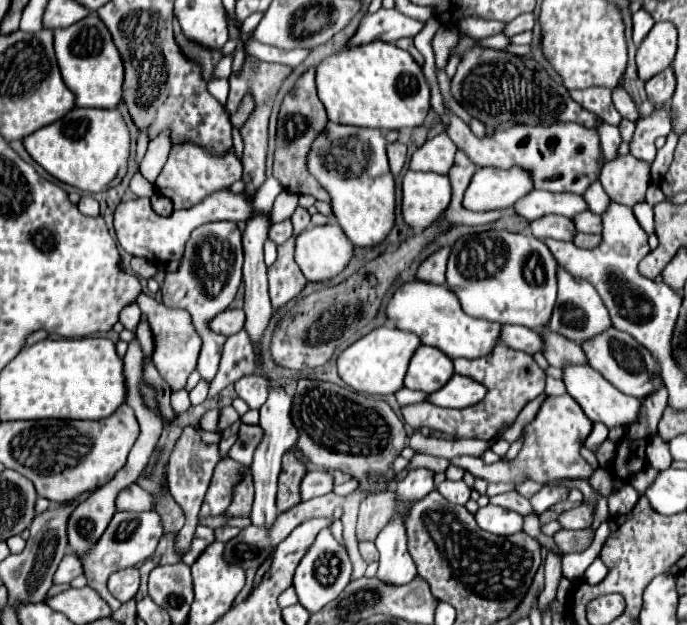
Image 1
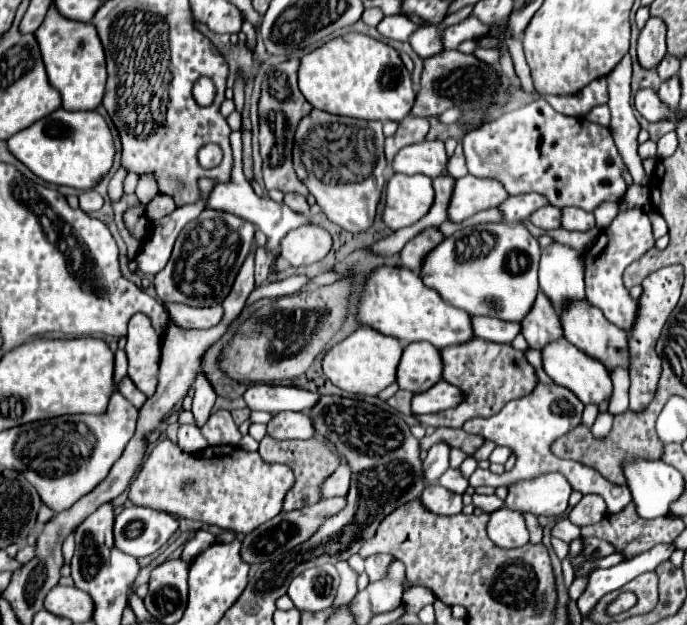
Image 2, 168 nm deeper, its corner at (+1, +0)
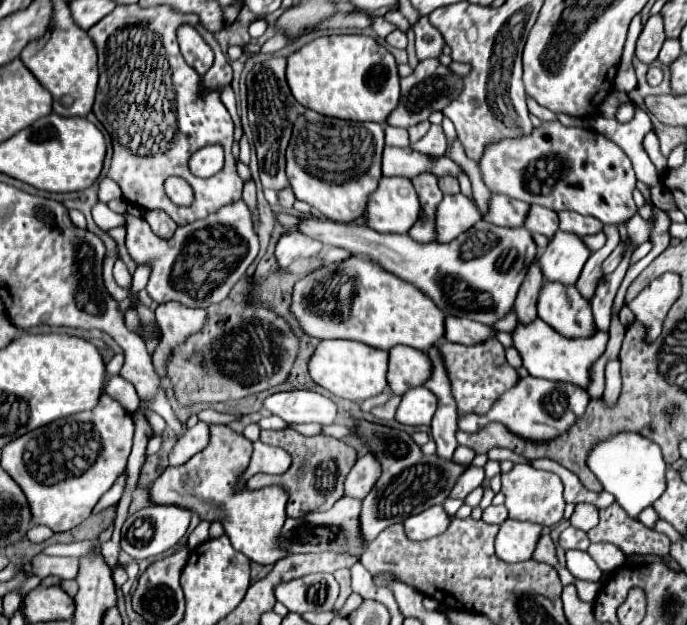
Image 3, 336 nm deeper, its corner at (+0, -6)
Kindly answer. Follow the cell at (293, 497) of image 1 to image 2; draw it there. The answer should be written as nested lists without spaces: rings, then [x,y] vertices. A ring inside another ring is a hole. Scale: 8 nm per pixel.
[[[264,436],[262,442],[260,442],[260,448],[258,452],[262,452],[262,460],[266,462],[280,462],[280,464],[286,464],[292,468],[294,472],[294,486],[286,492],[286,498],[284,498],[284,506],[282,510],[296,510],[296,508],[304,508],[304,506],[310,506],[310,504],[316,504],[320,494],[318,494],[318,486],[324,478],[328,478],[340,464],[340,458],[336,452],[332,452],[328,448],[326,442],[320,442],[316,438],[310,438],[310,440],[282,440],[282,442],[276,442],[272,440],[270,436]]]

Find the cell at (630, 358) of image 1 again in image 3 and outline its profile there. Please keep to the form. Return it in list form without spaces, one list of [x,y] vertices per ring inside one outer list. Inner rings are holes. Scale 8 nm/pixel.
[[[545,280],[537,300],[537,316],[567,338],[587,338],[595,334],[591,304],[575,286]]]

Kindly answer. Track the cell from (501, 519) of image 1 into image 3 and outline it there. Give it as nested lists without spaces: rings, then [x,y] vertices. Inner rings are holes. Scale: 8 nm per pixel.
[[[505,520],[495,540],[495,552],[503,562],[531,560],[543,526],[531,522]]]

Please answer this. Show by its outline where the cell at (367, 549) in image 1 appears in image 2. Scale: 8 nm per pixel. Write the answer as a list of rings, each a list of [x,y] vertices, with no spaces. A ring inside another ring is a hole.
[[[374,554],[374,556],[366,558],[366,574],[370,576],[370,582],[380,580],[384,576],[390,560],[392,560],[392,556],[388,556],[388,554]]]

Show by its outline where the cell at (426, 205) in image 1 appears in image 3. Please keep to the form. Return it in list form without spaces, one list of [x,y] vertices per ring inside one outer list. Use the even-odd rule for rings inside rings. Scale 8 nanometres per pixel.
[[[381,178],[379,188],[369,196],[365,222],[369,228],[377,232],[393,232],[393,234],[407,234],[409,228],[419,218],[419,198],[409,178]]]

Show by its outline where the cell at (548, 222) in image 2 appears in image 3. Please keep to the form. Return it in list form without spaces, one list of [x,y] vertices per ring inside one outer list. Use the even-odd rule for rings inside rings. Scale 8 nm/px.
[[[533,204],[529,214],[527,214],[527,218],[525,218],[525,228],[531,234],[539,232],[539,234],[551,238],[559,230],[559,220],[557,220],[557,214],[553,210]]]

